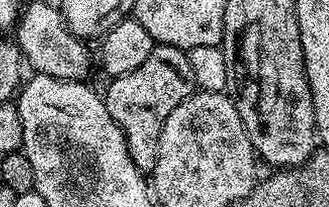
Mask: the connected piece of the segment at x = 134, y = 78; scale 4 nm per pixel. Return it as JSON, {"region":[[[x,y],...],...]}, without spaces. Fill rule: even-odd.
{"region":[[[157,44],[154,50],[150,50],[150,58],[146,58],[138,70],[113,76],[107,81],[104,104],[110,110],[110,118],[114,118],[126,138],[126,150],[130,150],[134,166],[138,166],[142,173],[151,174],[154,162],[158,162],[158,138],[162,134],[162,126],[166,126],[166,118],[170,118],[170,113],[197,91],[196,72],[188,56],[191,55],[185,49]]]}

